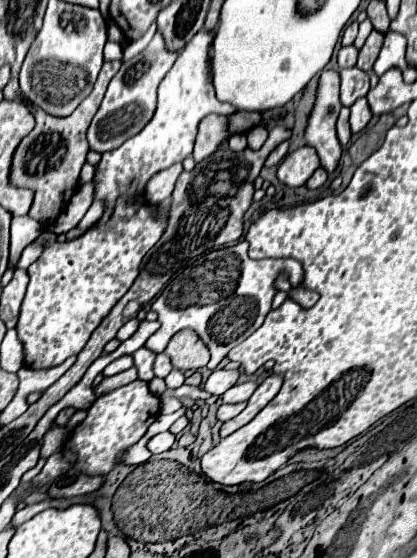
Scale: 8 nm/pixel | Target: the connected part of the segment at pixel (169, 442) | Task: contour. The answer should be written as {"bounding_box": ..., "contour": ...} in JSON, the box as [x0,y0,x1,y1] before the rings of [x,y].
{"bounding_box":[148,431,176,453],"contour":[[[164,431],[164,433],[154,435],[154,437],[148,441],[148,449],[150,449],[152,453],[162,453],[162,451],[168,451],[174,443],[176,443],[176,435],[170,433],[170,431]]]}

